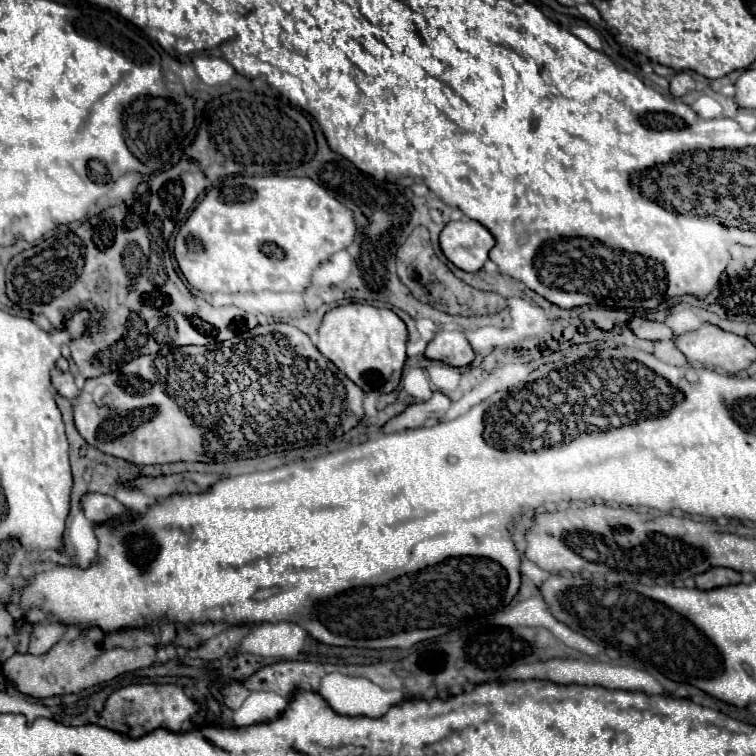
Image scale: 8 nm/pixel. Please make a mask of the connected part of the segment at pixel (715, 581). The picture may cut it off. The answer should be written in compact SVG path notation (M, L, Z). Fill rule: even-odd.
M710 568L702 574L698 574L694 580L696 580L696 588L710 590L710 588L718 588L718 586L738 584L742 580L742 574L736 570L730 570L730 568Z

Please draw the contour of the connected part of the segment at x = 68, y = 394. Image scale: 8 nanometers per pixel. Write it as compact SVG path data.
M58 372L58 374L54 374L54 376L52 376L52 384L54 384L54 390L56 390L60 396L68 398L68 400L72 400L72 398L78 396L78 388L76 388L74 378L72 378L70 372Z

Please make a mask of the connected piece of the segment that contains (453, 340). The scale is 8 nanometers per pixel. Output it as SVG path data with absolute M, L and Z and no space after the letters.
M440 330L424 354L450 366L468 366L474 360L474 350L462 330Z

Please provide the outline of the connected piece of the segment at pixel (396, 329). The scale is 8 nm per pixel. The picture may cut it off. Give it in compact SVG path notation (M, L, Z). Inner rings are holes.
M370 304L336 306L324 314L318 330L318 350L332 360L352 382L364 392L392 392L402 374L406 360L406 324L390 308L376 308Z

